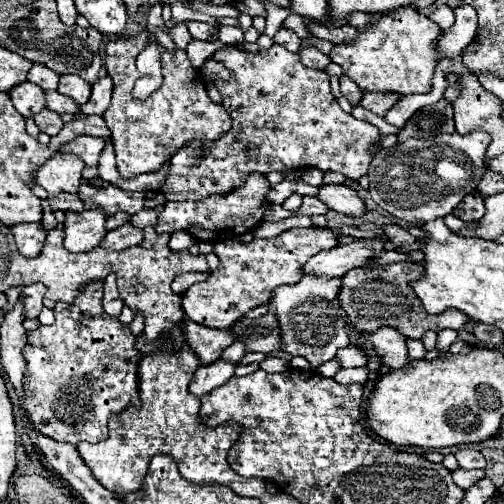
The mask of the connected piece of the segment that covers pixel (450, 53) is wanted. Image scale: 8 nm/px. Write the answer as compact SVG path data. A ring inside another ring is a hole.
M460 5L454 9L456 23L442 31L438 39L438 51L442 57L456 57L460 55L468 43L474 41L478 29L478 13L472 5Z

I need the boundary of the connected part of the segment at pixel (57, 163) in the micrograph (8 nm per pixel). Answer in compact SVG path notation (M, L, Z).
M54 153L36 173L36 183L50 195L78 193L82 181L82 161L70 153Z

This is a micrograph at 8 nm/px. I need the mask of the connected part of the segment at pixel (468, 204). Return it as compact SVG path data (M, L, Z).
M472 191L468 197L460 201L460 205L452 211L462 221L478 221L484 215L484 199L478 191Z

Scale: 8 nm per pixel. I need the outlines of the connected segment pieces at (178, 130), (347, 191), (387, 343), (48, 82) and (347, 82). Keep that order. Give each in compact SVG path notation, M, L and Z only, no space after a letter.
M140 33L128 39L110 41L106 45L106 69L114 81L112 105L102 115L108 129L112 131L114 151L116 151L116 165L122 177L136 177L142 173L150 173L160 169L160 165L170 159L180 147L188 145L192 139L202 139L204 147L226 133L230 129L230 115L224 111L220 103L214 103L206 89L198 69L186 57L186 51L178 49L176 55L162 53L166 61L162 65L164 83L158 91L154 91L146 101L136 101L132 97L132 87L136 81L136 57L150 41L148 33Z
M320 185L318 187L318 199L324 201L330 209L352 215L352 217L362 217L366 211L366 205L358 197L358 193L352 187L346 185Z
M380 327L376 333L370 335L370 341L372 341L382 365L386 365L388 369L400 369L408 363L406 339L396 329Z
M34 63L34 65L30 67L30 71L28 71L28 81L36 83L36 85L42 87L42 89L56 89L56 85L58 85L58 75L52 73L52 69L48 69L48 67L40 65L40 63Z
M340 77L340 91L342 91L342 95L350 101L350 105L352 107L356 107L358 103L360 103L360 97L362 97L362 91L360 91L360 87L356 87L354 83L352 83L352 79L348 79L348 77Z

